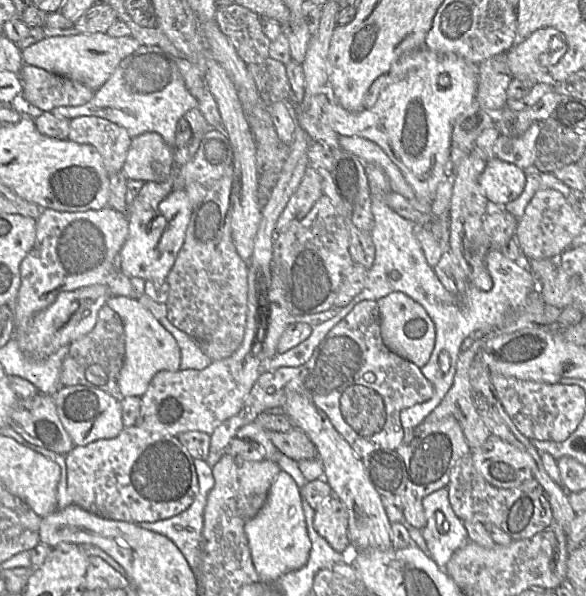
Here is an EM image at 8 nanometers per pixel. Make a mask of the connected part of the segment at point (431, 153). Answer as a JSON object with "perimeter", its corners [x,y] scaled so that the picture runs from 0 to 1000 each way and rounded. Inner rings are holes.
{"perimeter":[[[724,79],[684,94],[660,128],[664,141],[631,183],[597,188],[563,168],[560,205],[578,228],[611,228],[645,243],[684,287],[710,332],[737,339],[747,309],[765,290],[773,208],[811,169],[812,111],[773,89],[742,89]],[[751,126],[766,128],[763,148],[749,146]]]}

